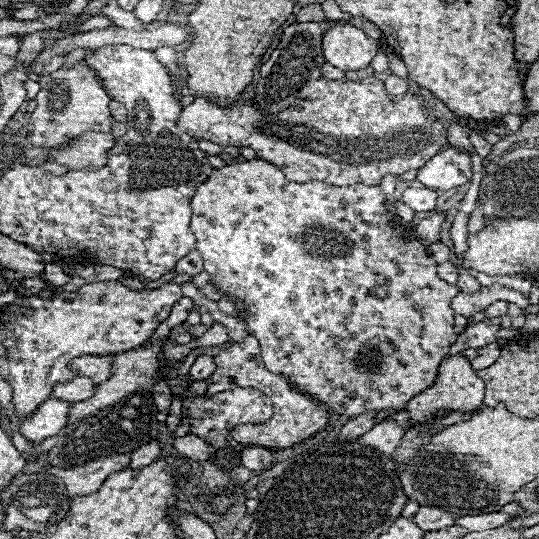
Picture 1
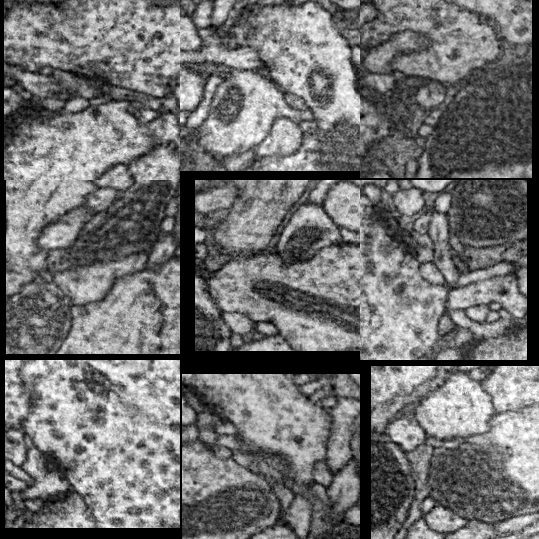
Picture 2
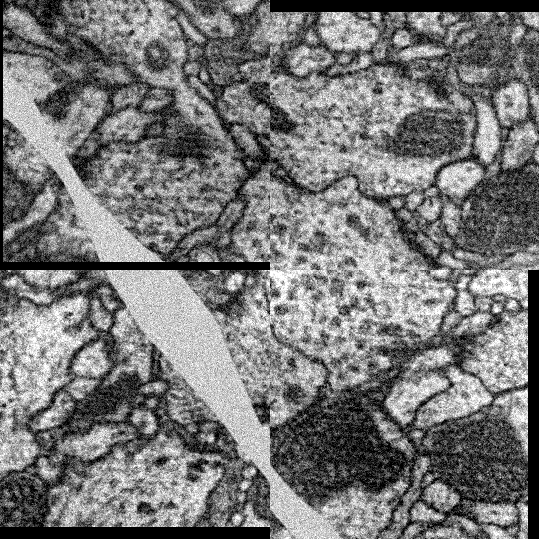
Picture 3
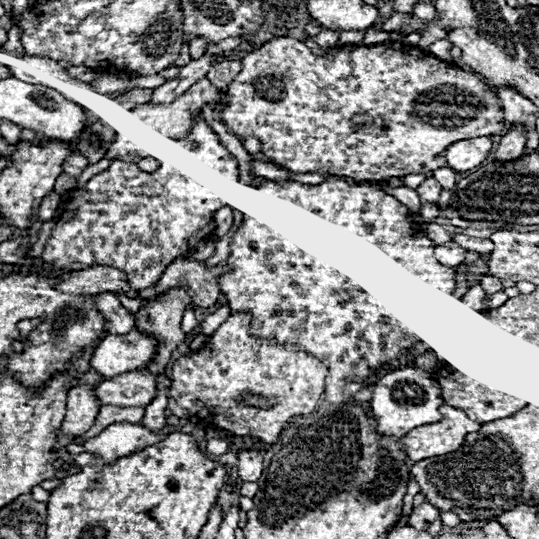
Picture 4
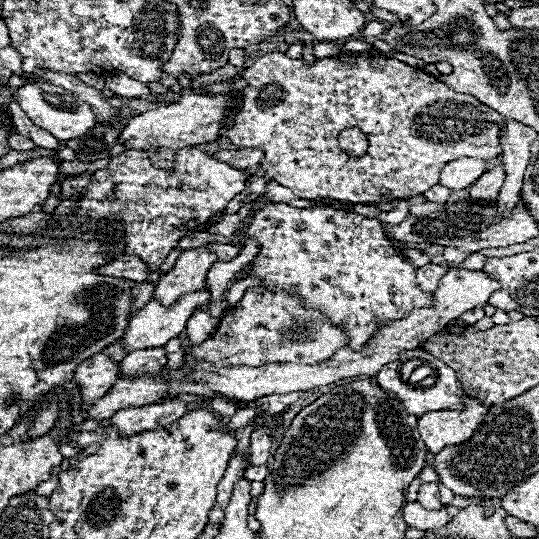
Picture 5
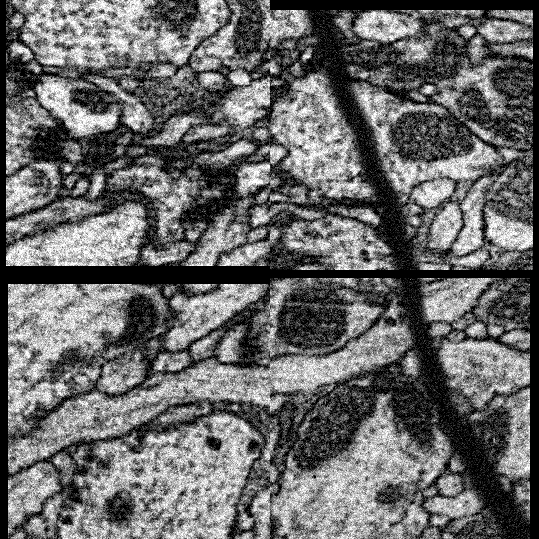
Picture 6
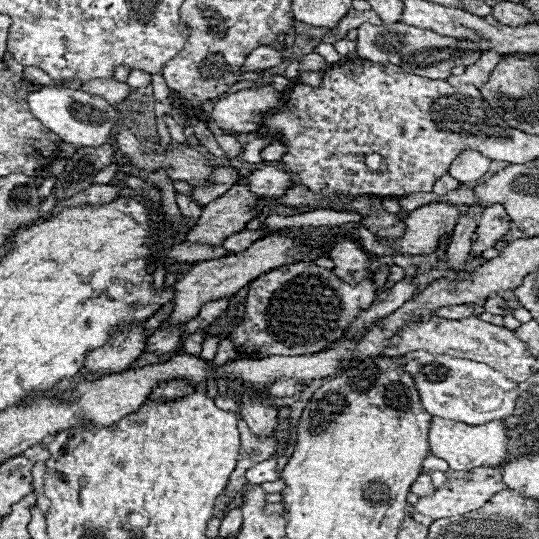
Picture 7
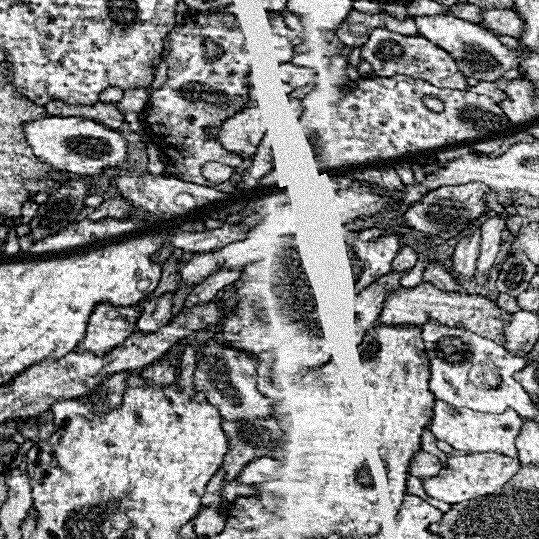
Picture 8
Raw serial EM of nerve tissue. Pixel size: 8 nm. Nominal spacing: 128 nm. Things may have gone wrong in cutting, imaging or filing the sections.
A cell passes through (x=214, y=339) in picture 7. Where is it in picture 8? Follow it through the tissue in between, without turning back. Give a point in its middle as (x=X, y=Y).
(x=153, y=458)

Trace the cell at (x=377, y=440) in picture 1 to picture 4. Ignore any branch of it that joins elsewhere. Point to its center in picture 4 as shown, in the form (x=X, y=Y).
(x=394, y=418)

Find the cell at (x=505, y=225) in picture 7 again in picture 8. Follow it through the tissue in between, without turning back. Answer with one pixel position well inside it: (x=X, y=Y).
(x=492, y=230)

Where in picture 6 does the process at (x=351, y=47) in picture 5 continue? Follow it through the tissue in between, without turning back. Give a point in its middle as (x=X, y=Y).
(x=514, y=103)

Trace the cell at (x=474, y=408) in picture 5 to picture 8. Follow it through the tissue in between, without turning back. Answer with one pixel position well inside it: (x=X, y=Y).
(x=472, y=432)

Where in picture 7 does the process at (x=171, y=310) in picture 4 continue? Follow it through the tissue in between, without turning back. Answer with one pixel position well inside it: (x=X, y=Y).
(x=227, y=216)

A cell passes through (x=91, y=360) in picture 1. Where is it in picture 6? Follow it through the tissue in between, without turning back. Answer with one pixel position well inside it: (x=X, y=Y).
(x=194, y=316)

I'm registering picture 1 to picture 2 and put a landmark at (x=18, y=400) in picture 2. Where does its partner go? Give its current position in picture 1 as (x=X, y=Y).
(x=193, y=232)

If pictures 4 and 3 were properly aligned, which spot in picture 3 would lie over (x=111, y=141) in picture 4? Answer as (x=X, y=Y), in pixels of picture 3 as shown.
(x=129, y=116)

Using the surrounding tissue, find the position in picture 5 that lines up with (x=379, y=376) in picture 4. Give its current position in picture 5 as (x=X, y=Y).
(x=387, y=361)

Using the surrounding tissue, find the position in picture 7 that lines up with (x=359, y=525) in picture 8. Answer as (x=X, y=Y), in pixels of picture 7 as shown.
(x=363, y=538)

